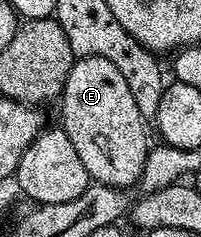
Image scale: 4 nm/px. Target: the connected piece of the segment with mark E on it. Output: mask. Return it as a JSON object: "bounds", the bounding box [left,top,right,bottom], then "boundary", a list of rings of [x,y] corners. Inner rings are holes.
{"bounds":[60,57,152,190],"boundary":[[[102,57],[77,58],[72,71],[68,71],[60,104],[60,127],[72,139],[72,147],[76,147],[91,182],[125,190],[137,186],[152,141],[146,138],[148,122],[141,117],[131,88],[114,62]]]}

